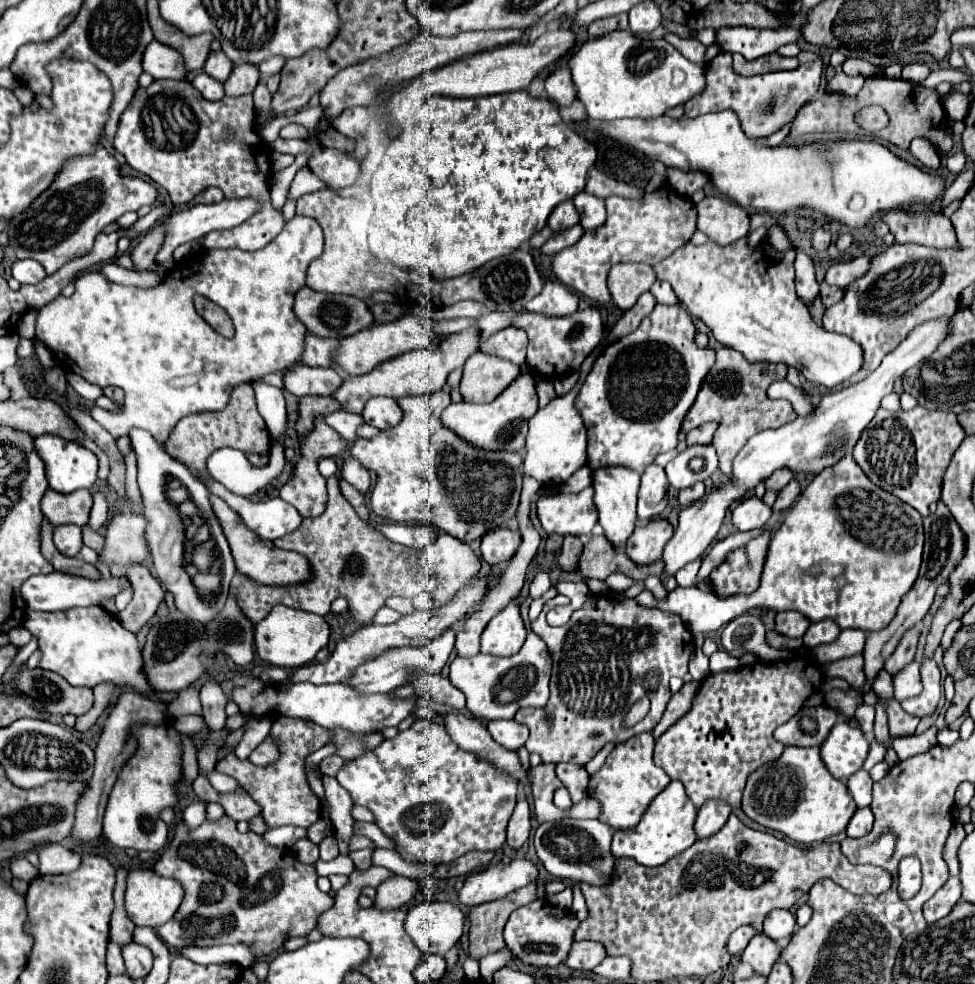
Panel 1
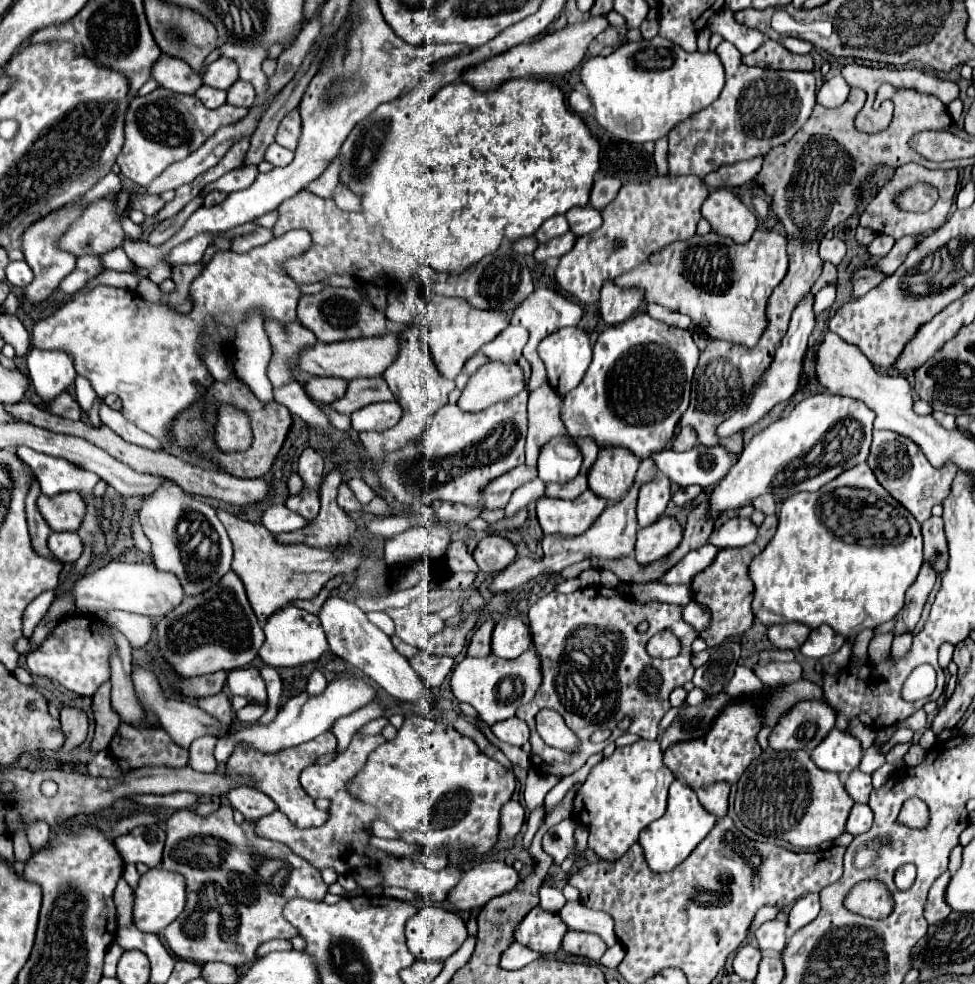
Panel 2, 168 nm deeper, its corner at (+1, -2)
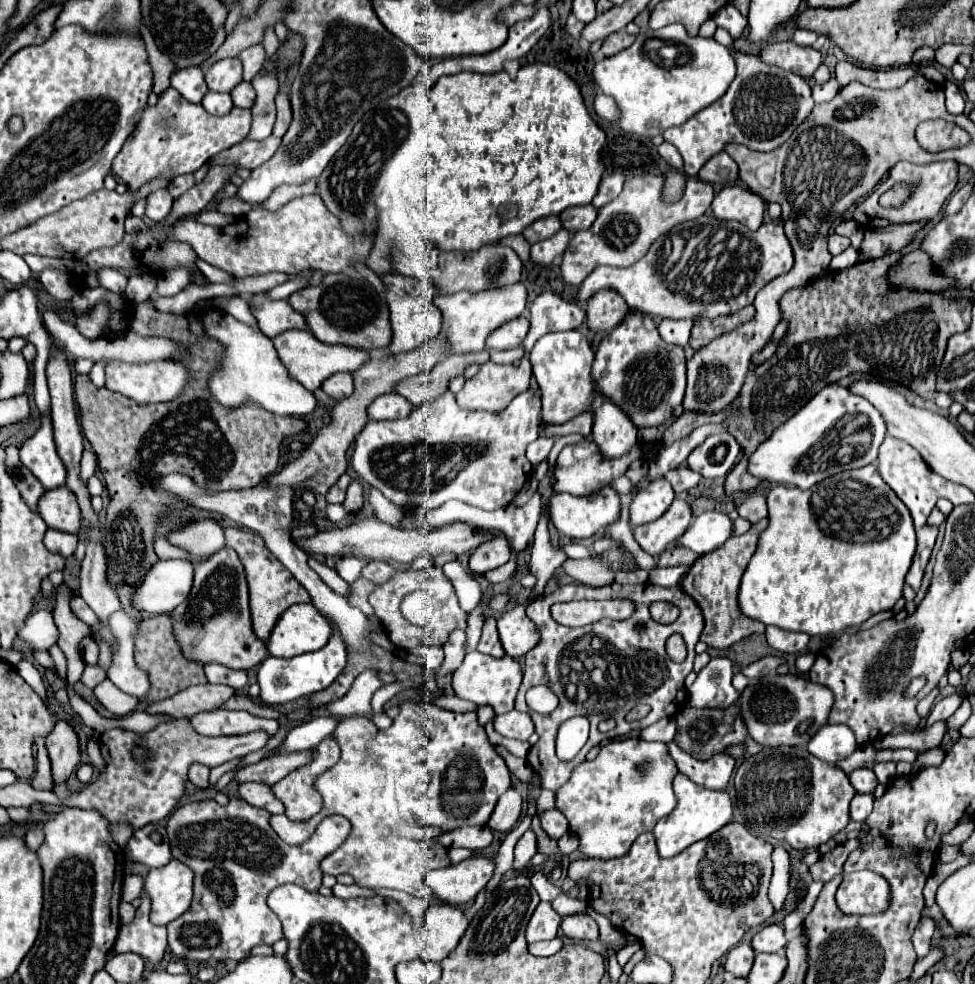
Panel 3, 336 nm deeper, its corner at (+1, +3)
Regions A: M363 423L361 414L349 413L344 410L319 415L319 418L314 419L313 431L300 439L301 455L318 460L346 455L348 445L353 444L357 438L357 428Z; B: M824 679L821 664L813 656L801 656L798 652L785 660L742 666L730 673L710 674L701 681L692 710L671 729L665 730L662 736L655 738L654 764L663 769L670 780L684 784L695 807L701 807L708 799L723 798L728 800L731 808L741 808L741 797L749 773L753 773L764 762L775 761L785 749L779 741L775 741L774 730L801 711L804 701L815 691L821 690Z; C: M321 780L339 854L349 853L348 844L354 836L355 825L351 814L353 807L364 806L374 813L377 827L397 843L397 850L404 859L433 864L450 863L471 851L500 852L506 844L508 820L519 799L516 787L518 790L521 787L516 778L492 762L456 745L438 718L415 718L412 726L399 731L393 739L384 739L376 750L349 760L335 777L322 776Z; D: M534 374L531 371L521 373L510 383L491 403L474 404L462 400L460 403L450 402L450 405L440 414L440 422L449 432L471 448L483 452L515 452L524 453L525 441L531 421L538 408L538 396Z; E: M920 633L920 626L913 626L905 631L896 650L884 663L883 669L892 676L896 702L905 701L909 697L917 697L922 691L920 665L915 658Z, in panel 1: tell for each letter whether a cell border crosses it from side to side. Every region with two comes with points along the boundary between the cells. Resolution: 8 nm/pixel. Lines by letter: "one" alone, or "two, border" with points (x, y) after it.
A: two, border (318, 418), (333, 430), (348, 444)
B: one
C: two, border (335, 777), (337, 782), (349, 794), (351, 801), (355, 805)
D: one
E: two, border (915, 659), (912, 659), (898, 672), (891, 675)

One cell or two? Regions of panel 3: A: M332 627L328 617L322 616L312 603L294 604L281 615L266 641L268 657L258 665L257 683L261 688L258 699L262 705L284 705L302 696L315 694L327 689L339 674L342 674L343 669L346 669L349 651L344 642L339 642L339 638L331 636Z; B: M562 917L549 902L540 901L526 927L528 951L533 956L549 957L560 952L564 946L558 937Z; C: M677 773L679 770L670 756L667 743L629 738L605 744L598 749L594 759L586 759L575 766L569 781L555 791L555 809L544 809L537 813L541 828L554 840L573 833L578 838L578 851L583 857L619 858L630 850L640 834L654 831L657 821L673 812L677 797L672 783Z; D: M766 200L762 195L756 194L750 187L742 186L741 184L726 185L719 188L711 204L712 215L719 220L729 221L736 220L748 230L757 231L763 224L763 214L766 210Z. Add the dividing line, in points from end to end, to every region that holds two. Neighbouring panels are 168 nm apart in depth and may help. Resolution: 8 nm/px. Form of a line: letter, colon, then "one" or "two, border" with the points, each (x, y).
A: two, border (331, 636), (324, 646), (314, 651), (307, 651), (285, 658), (268, 655)
B: two, border (557, 937), (542, 940), (528, 943)
C: two, border (555, 809), (566, 819), (567, 829), (570, 832)
D: one

